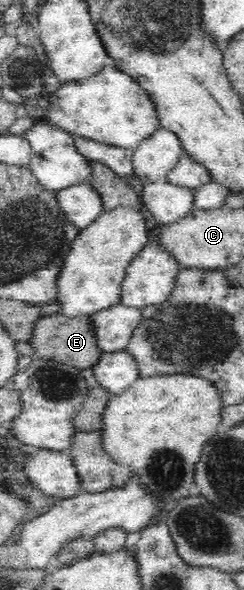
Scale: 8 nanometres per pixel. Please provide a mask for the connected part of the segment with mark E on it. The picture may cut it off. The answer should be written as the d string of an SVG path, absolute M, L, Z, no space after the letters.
M61 312L47 315L37 324L36 337L33 338L31 345L35 347L36 355L41 358L57 359L82 369L97 366L106 354L100 346L97 323L93 315L68 315Z

